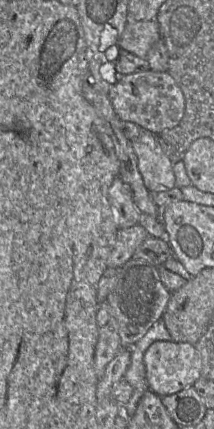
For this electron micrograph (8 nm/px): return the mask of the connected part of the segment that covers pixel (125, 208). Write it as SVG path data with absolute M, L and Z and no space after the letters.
M120 176L115 178L110 187L109 199L119 228L129 228L139 224L142 212L136 206L131 186Z

